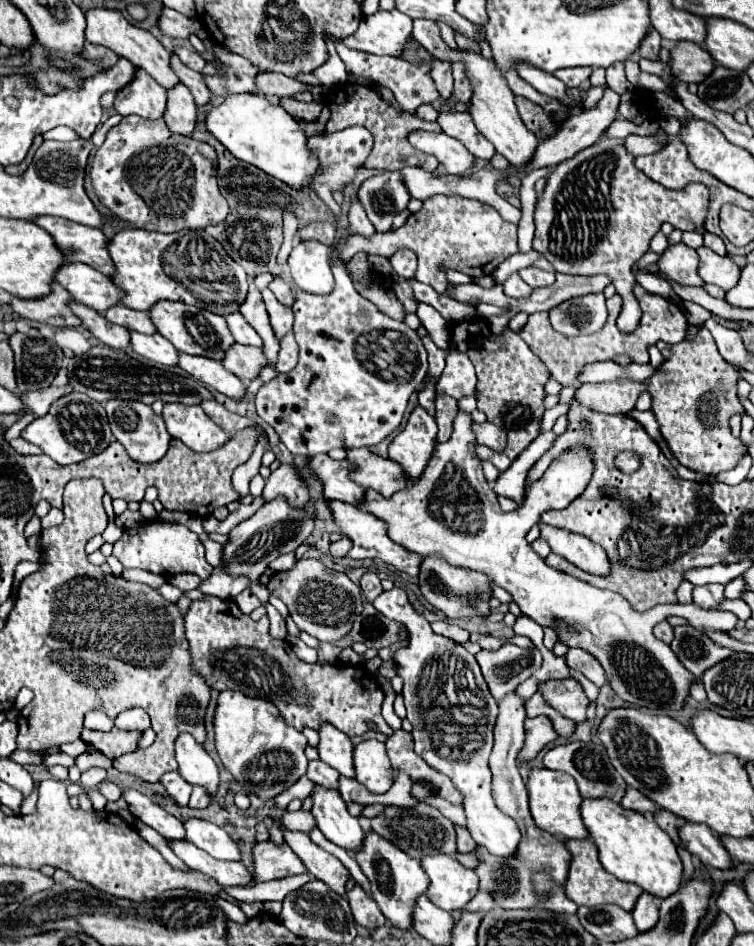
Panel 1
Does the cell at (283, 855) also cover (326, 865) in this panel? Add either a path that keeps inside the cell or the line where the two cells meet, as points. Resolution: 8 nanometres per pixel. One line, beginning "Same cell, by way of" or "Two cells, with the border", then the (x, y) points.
Two cells, with the border (285, 841), (295, 851), (295, 854), (297, 854), (297, 856), (301, 858), (301, 862), (305, 864), (308, 873)

